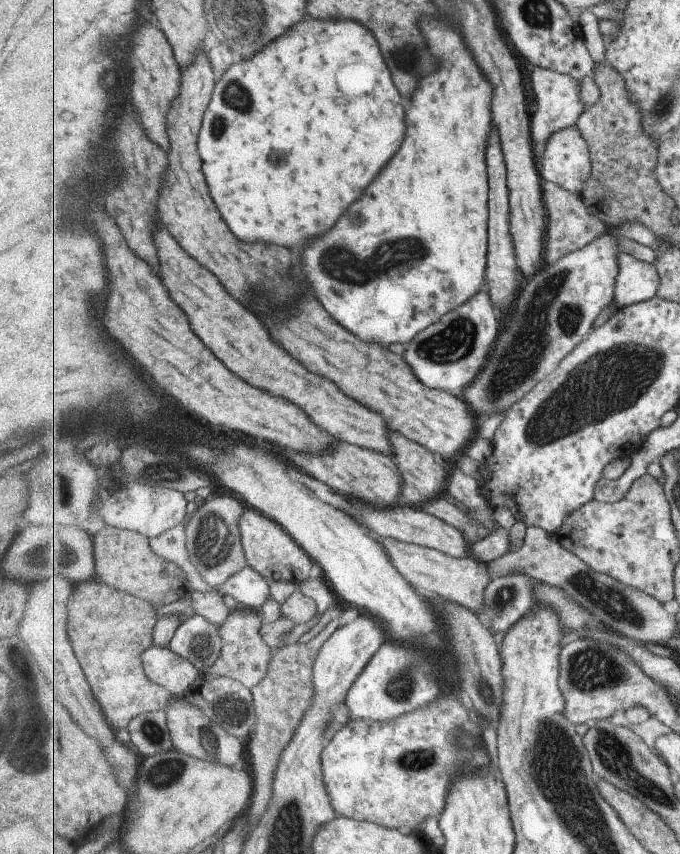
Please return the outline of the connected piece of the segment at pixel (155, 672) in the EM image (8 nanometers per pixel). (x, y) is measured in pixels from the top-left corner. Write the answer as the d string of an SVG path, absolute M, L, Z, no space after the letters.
M152 645L143 654L143 665L147 677L173 695L186 696L194 683L204 676L193 663L175 654L170 646Z

